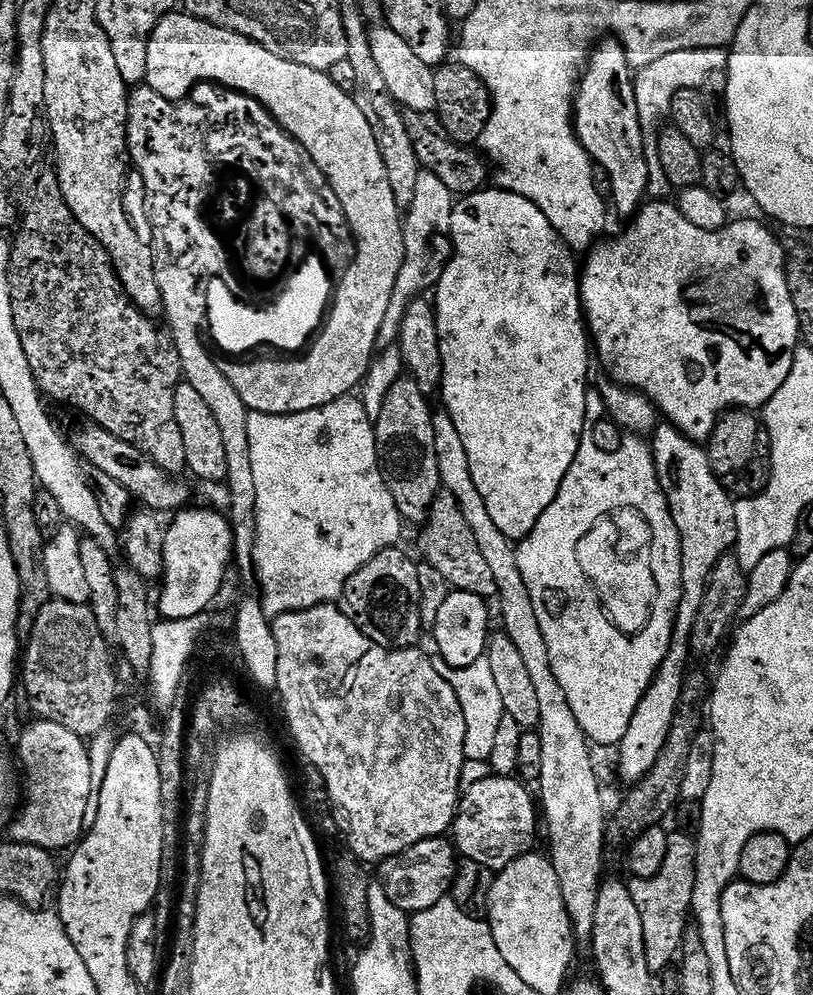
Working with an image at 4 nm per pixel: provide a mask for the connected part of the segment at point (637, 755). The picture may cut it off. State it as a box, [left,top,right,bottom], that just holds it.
[620,642,690,786]

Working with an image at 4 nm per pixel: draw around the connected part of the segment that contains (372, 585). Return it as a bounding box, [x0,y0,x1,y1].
[338,546,422,648]

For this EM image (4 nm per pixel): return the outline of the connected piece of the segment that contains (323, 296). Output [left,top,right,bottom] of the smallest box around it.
[212,260,333,356]

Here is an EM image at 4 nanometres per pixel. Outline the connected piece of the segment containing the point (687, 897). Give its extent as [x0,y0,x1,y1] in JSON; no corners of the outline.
[627,832,696,974]

